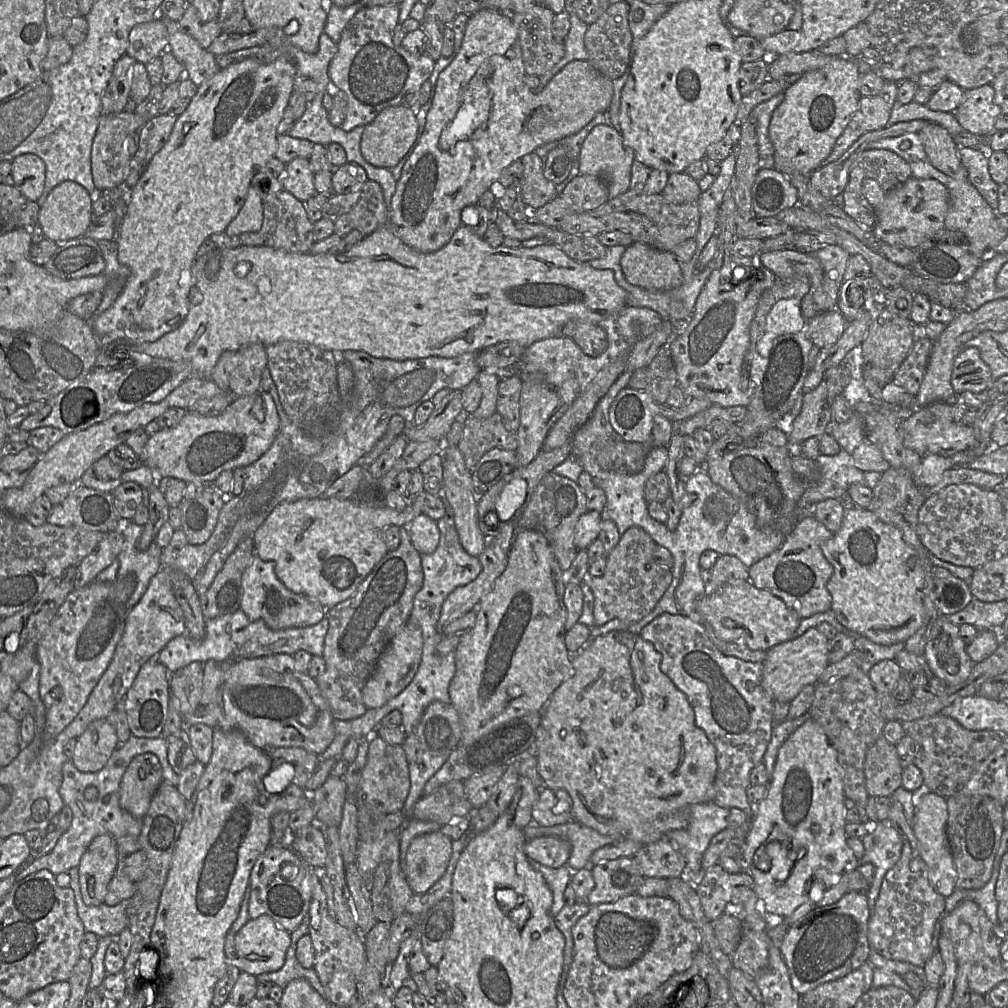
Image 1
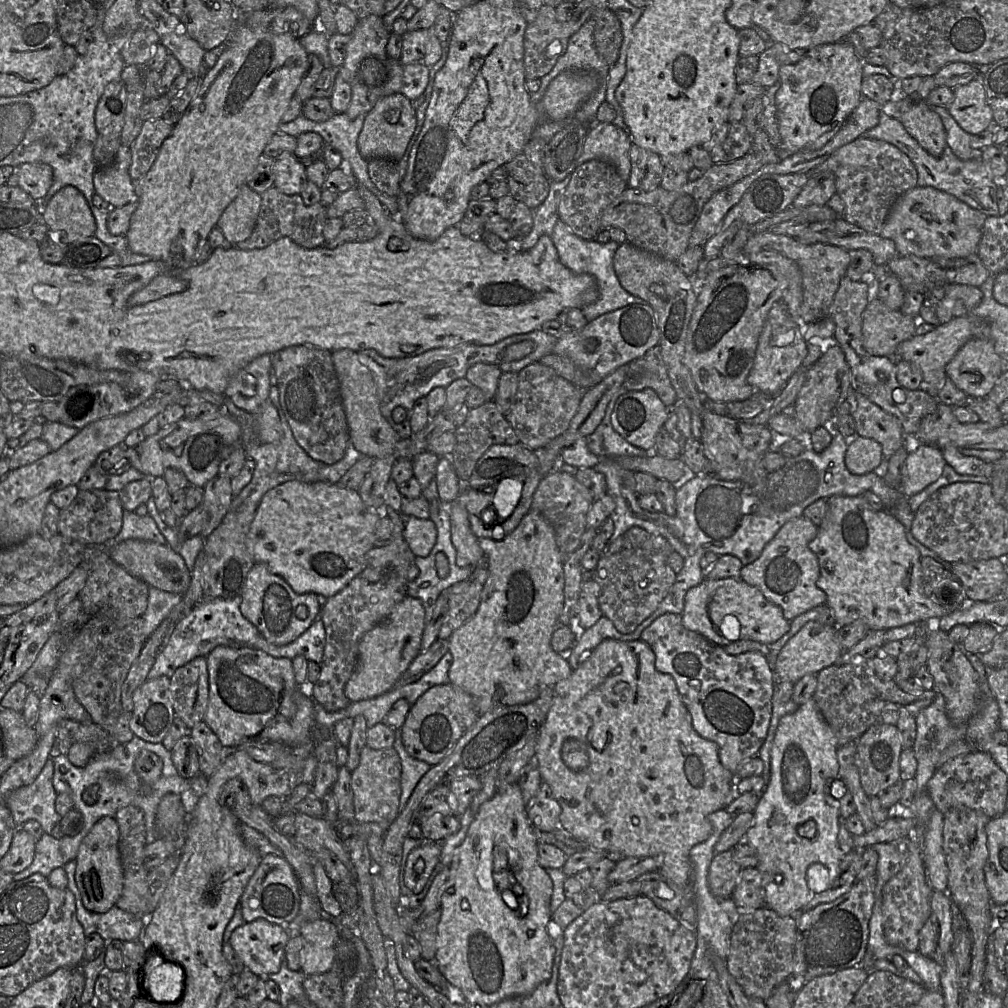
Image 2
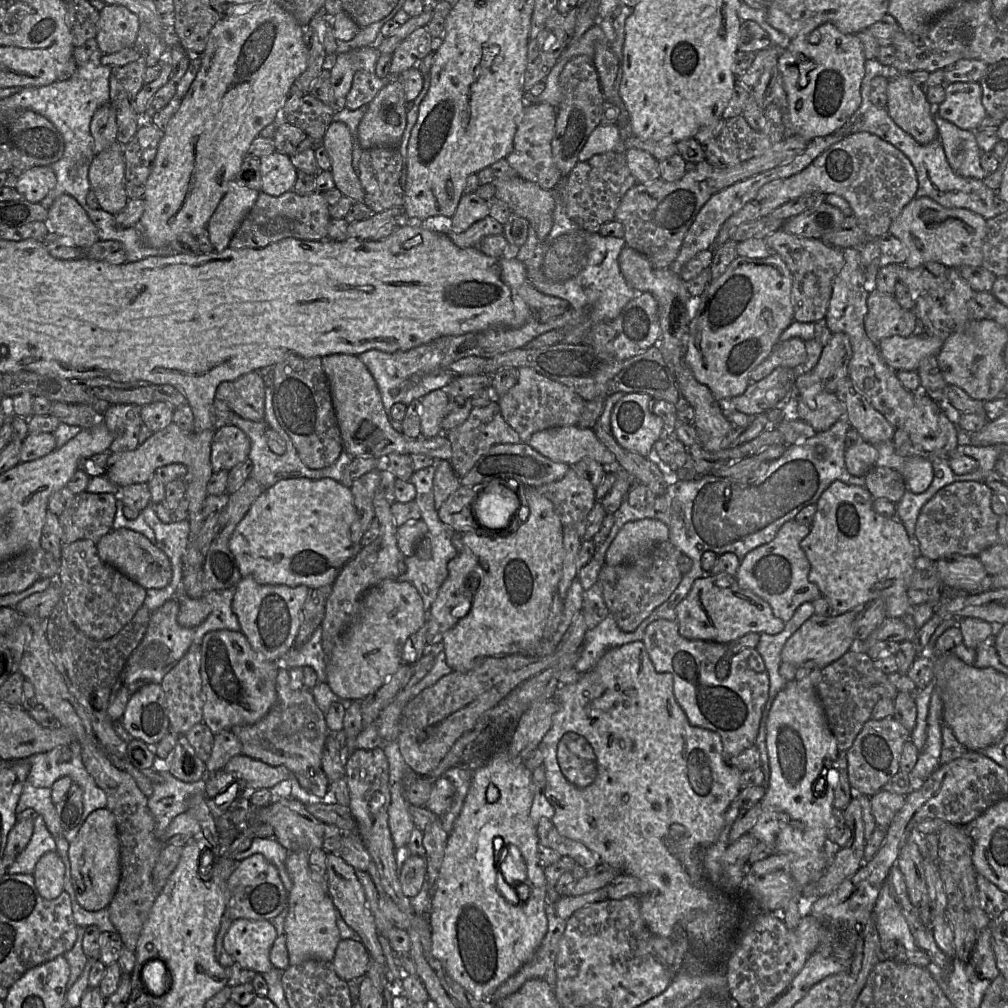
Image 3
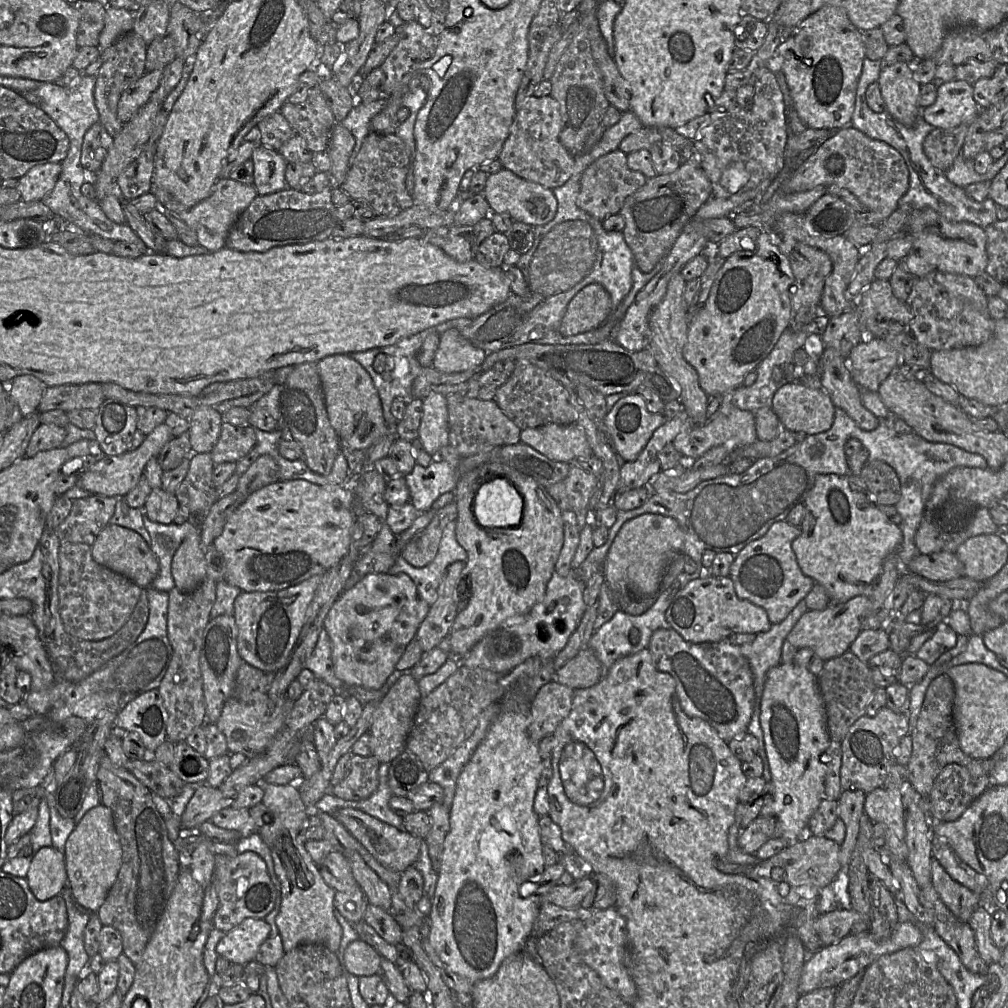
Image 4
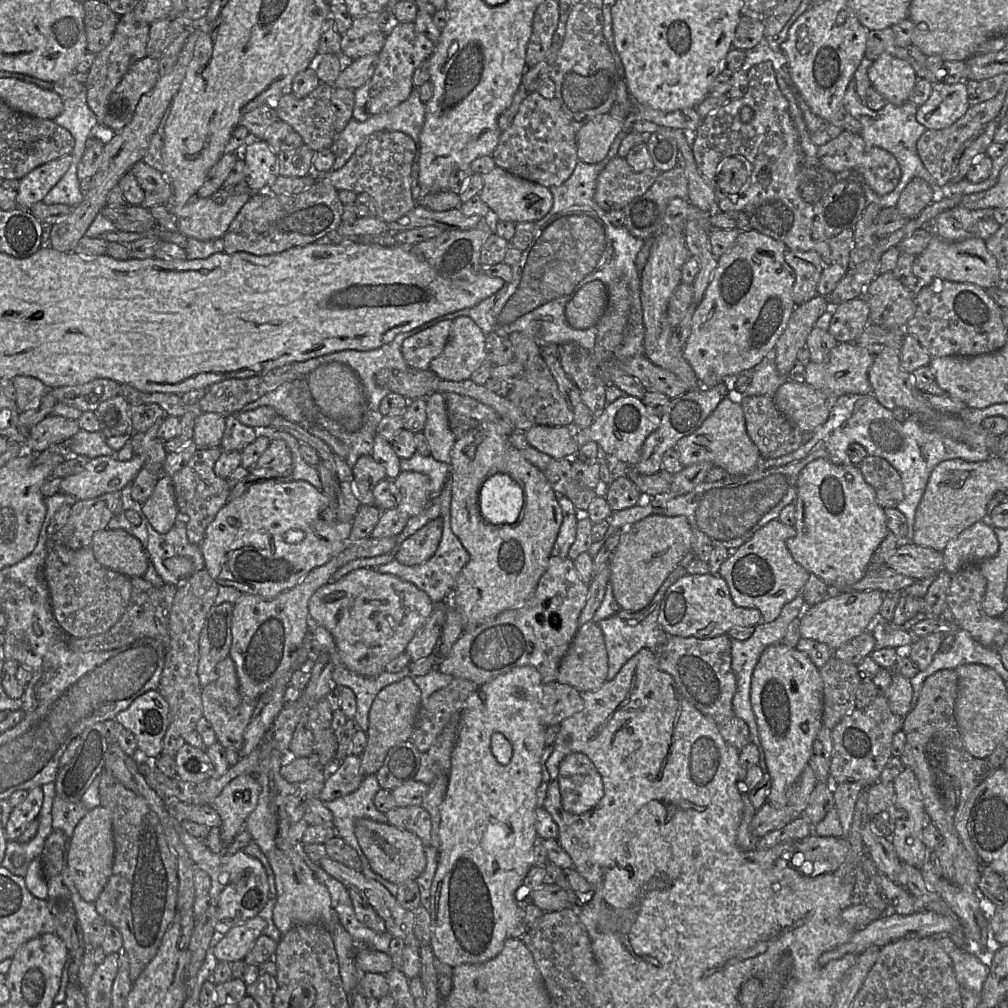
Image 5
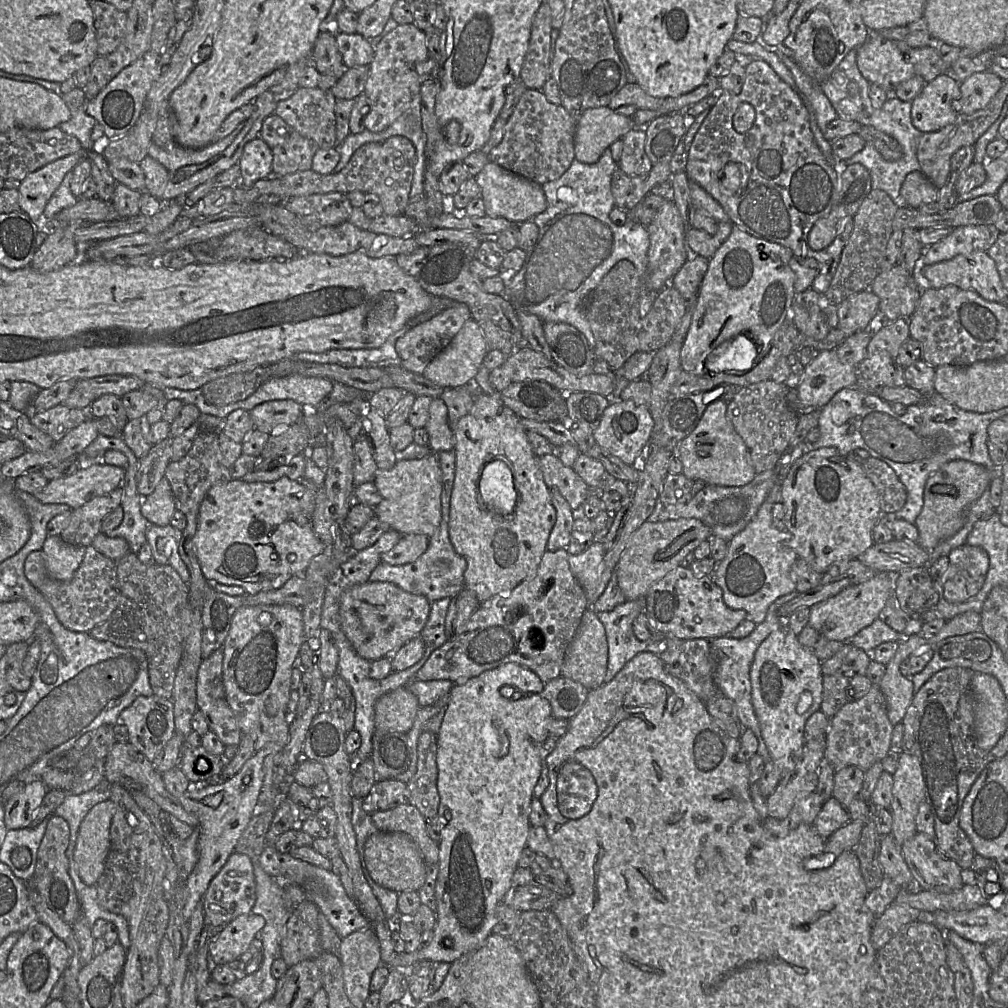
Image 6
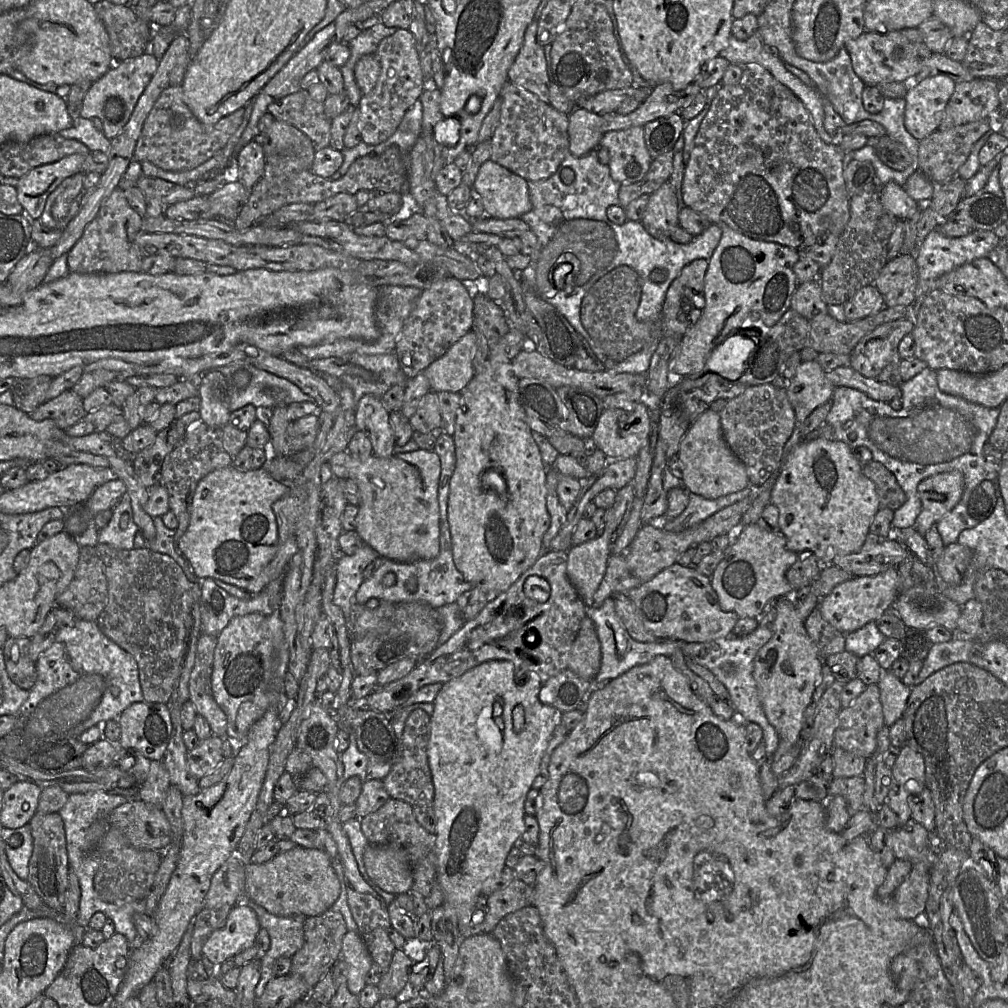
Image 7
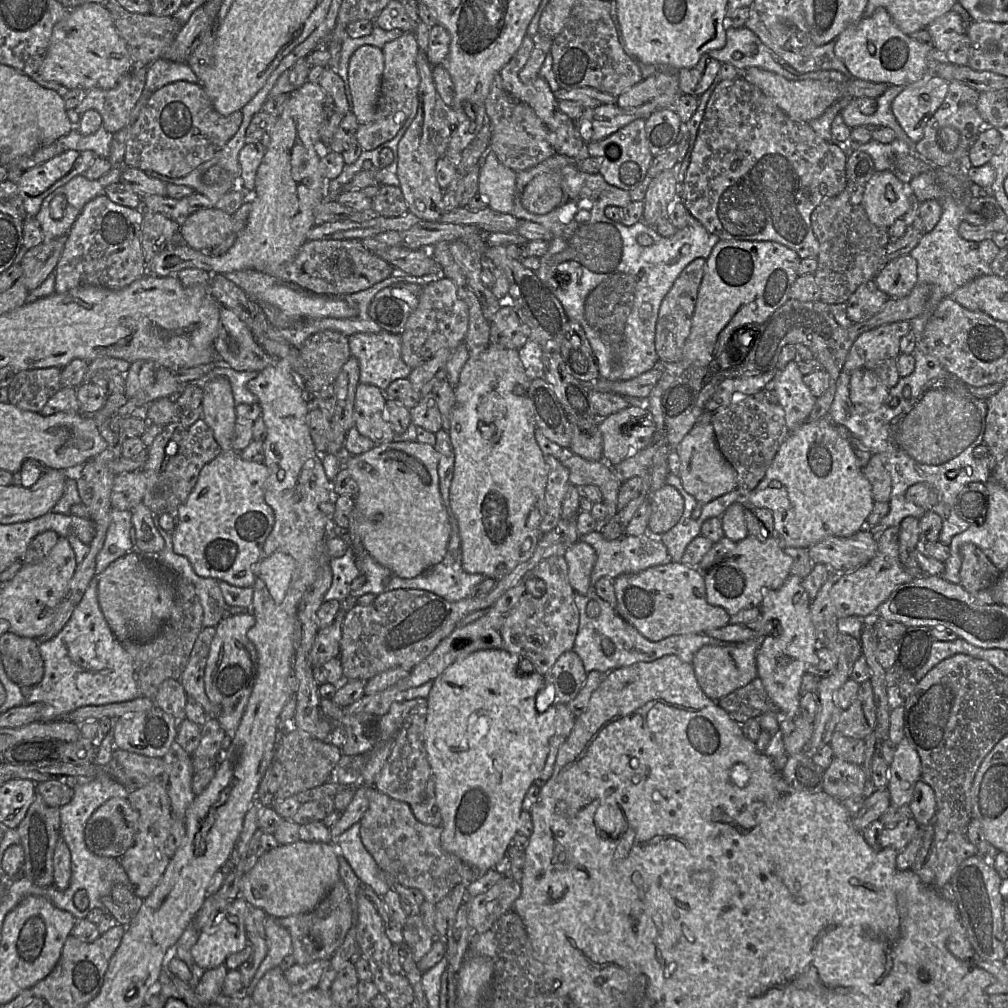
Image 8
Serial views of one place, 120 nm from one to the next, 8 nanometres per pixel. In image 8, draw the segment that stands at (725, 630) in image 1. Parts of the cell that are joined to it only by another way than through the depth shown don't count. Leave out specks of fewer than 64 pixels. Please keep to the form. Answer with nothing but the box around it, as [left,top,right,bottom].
[613,562,730,642]

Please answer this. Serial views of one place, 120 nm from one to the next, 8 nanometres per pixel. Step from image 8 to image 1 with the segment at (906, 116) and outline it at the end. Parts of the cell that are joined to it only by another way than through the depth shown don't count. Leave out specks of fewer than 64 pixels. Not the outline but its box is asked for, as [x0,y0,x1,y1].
[954,85,1000,136]

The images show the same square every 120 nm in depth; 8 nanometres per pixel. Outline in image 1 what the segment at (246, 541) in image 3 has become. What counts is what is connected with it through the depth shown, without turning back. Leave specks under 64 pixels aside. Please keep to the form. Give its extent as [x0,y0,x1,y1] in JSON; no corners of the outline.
[253,498,421,608]

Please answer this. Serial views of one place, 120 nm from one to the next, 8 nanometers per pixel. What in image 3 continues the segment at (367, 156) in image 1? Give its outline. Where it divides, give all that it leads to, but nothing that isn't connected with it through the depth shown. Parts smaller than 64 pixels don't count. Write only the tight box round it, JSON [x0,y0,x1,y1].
[358,80,407,149]

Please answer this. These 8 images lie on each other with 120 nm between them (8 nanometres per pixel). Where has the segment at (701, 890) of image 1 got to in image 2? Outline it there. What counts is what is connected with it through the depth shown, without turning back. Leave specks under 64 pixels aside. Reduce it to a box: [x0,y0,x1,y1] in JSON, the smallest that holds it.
[708,850,742,898]

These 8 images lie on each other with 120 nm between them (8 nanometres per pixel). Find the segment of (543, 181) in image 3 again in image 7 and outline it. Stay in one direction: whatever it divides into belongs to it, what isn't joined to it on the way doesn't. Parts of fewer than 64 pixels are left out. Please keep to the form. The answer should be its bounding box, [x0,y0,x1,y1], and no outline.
[490,82,569,181]

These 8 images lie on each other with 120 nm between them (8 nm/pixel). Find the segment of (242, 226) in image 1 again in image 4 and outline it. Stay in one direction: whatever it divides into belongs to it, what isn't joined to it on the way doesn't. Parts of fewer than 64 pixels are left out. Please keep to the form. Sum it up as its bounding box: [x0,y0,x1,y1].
[150,177,258,252]

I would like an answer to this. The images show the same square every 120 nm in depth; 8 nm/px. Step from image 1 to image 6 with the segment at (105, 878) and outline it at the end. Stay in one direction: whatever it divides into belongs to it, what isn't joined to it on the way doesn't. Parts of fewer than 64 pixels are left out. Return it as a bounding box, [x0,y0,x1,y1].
[73,800,115,886]

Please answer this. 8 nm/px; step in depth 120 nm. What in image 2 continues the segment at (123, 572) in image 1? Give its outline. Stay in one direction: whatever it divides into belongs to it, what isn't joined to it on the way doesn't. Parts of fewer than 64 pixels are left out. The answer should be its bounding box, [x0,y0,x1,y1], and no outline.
[113,509,167,545]

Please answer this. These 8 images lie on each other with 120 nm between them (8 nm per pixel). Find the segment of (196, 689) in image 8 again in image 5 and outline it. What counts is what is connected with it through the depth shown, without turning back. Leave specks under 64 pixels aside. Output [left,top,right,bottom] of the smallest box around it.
[202,656,258,751]

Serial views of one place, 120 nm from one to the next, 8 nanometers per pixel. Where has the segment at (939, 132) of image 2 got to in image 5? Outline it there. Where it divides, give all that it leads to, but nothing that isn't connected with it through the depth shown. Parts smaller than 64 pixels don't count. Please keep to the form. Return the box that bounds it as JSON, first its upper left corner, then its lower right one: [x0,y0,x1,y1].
[868,52,918,105]

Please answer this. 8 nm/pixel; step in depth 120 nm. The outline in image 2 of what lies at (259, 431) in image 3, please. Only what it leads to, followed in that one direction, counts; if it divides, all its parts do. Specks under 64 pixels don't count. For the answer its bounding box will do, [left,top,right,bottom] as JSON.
[221,386,363,511]

